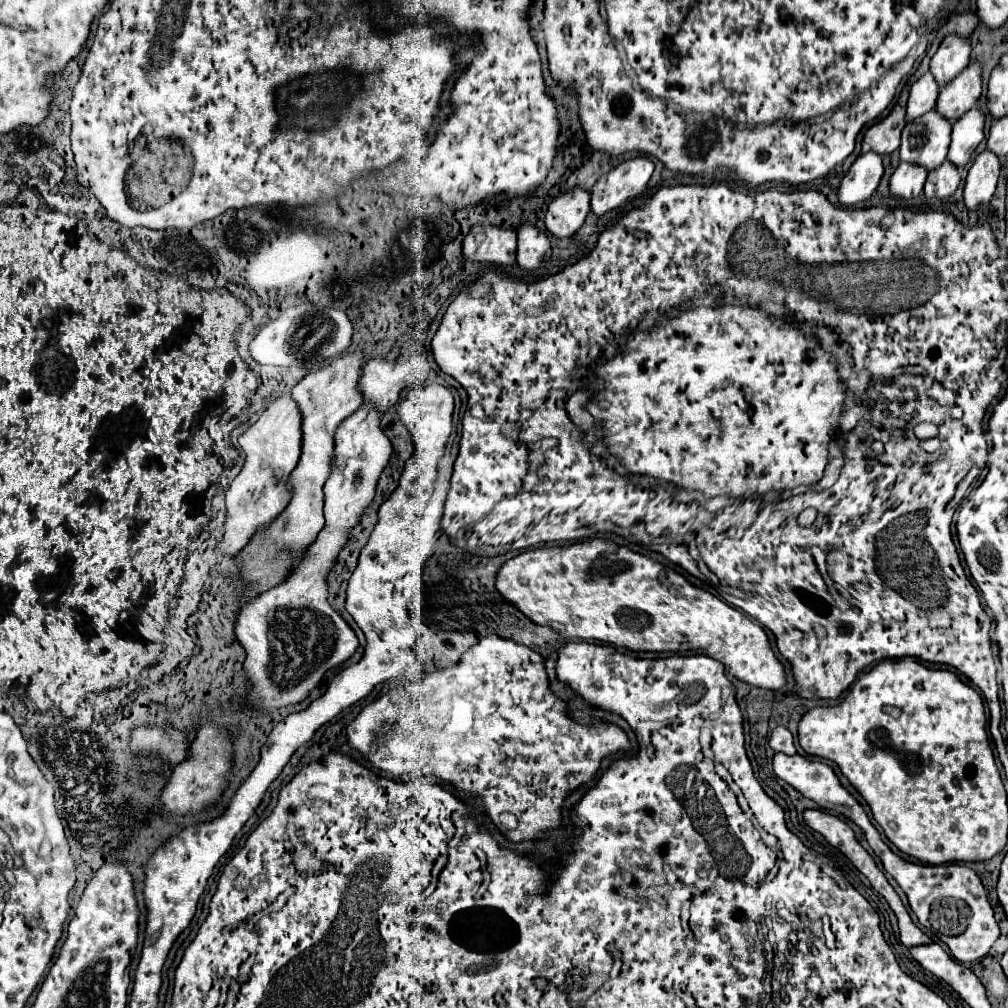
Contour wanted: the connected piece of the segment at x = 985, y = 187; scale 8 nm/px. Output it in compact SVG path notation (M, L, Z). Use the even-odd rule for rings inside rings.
M984 150L976 156L974 164L966 176L964 188L964 202L970 210L976 210L982 204L988 204L1000 176L1000 158L994 156L990 150Z

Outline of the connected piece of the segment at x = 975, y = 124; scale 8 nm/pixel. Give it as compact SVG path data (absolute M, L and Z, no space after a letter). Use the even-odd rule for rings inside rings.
M970 108L954 122L948 160L956 164L960 170L968 164L980 140L984 140L984 122L986 122L986 116L978 108Z

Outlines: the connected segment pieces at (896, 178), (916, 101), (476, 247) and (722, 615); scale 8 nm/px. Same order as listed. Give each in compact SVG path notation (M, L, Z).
M900 162L900 166L890 178L890 190L892 194L902 198L914 198L922 192L926 176L928 176L928 168L924 168L922 164Z
M930 70L912 86L910 98L908 98L908 120L914 120L916 116L932 110L936 106L940 86L936 84Z
M472 226L464 238L464 256L476 262L514 264L516 262L516 232L498 226Z
M604 538L526 550L500 566L496 574L496 590L534 624L548 626L564 638L594 638L632 652L676 654L688 650L704 650L710 658L722 662L734 678L746 684L778 690L786 682L784 668L774 656L768 636L758 622L750 620L746 614L734 610L706 590L692 586L672 568L666 568L624 546L616 546Z

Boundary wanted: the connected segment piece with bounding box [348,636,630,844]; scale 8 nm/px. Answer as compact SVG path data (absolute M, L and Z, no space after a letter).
M484 636L478 644L474 644L460 660L460 664L454 664L450 668L438 670L438 672L428 672L420 682L408 684L408 686L400 686L400 688L392 688L388 694L384 694L382 698L378 698L376 702L368 704L358 716L356 720L350 724L348 728L348 742L352 748L360 750L368 760L372 760L372 764L376 768L380 768L382 772L388 772L392 776L400 776L400 774L424 774L424 776L436 776L442 782L450 782L454 784L458 790L466 790L470 794L476 794L482 804L486 806L492 818L492 822L501 830L501 832L510 838L514 844L522 841L543 840L551 832L556 831L560 826L560 806L562 800L568 796L568 792L572 792L574 788L578 788L580 784L590 782L604 756L620 752L630 748L630 742L626 738L626 734L614 726L614 724L602 724L602 722L594 722L590 726L582 726L576 720L568 718L562 712L564 704L562 700L550 692L548 688L548 676L546 676L546 668L544 668L544 660L540 654L536 654L530 648L524 648L520 644L512 644L510 640L500 640L498 636Z

